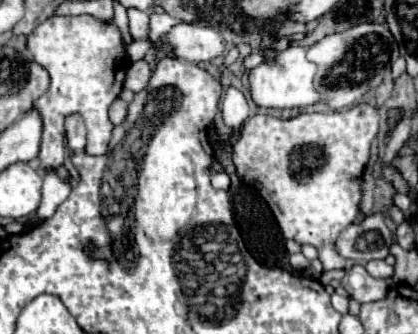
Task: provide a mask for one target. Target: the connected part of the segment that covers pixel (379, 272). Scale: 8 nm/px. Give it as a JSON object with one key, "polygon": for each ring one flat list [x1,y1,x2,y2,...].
{"polygon":[[369,261,369,263,365,265,365,269,367,269,367,273,369,273,371,277,389,279,389,277,395,275,395,269,393,269,391,265,387,265,385,261]]}

